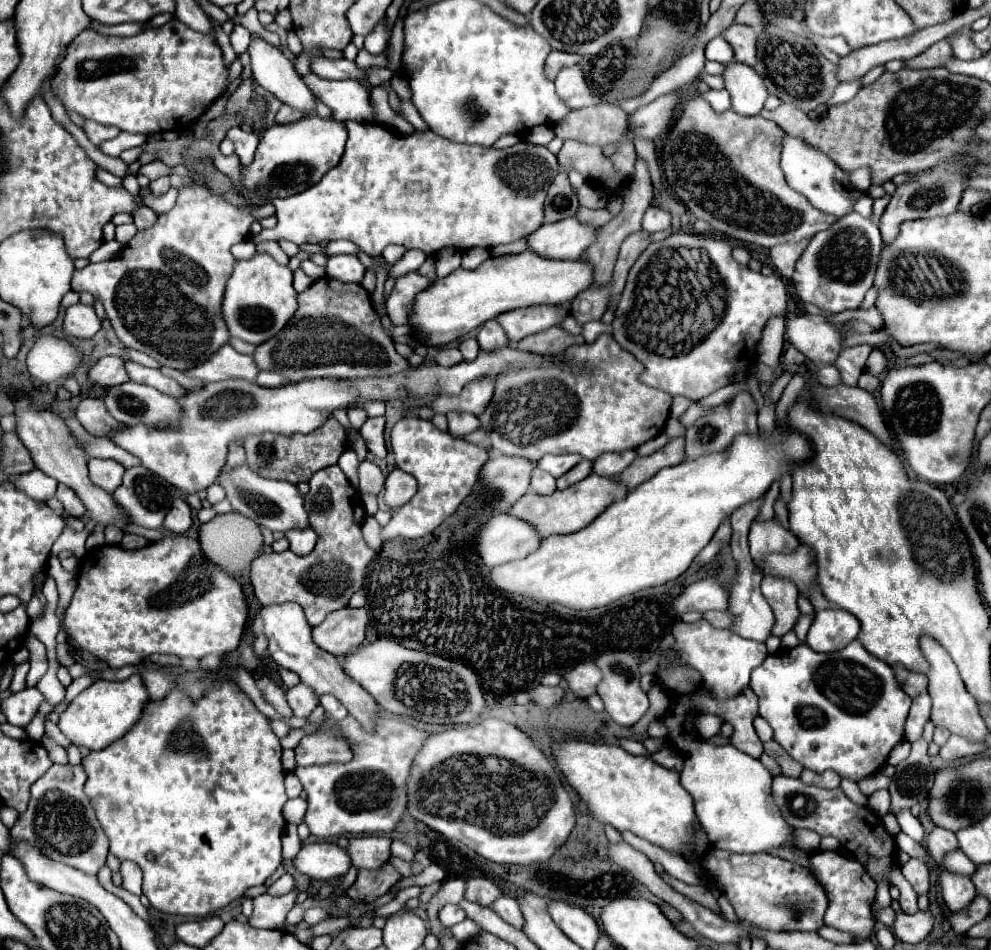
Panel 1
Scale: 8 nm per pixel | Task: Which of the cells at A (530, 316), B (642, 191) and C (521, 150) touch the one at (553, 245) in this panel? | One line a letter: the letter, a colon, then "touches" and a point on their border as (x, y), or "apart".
A: apart
B: touches (591, 244)
C: touches (535, 230)

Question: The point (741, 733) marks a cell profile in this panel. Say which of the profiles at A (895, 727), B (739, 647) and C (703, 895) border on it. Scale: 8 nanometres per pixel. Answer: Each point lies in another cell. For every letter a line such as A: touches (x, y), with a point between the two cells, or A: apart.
A: touches (755, 697)
B: touches (722, 698)
C: apart

